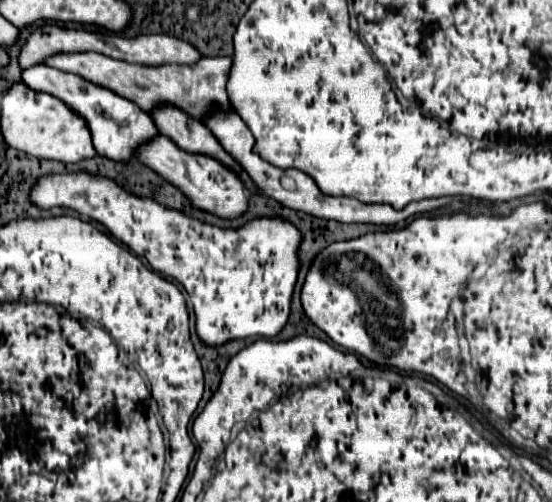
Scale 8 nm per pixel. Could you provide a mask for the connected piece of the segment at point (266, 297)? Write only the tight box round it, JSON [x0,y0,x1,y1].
[31,173,301,345]

